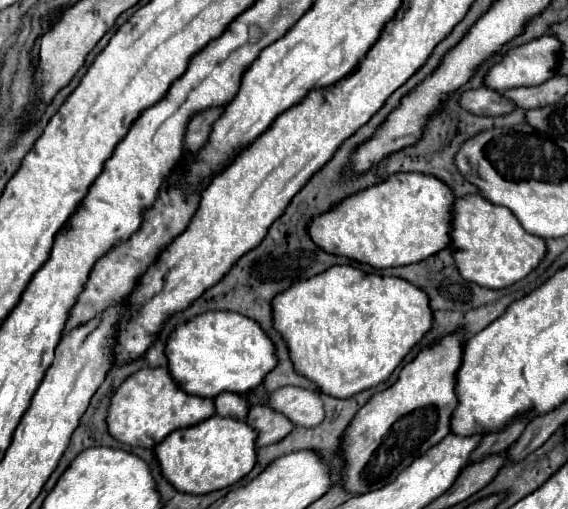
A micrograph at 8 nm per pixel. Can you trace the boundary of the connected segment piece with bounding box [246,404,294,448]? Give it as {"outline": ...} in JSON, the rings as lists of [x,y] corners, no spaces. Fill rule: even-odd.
{"outline":[[[252,404],[248,408],[246,424],[258,432],[258,438],[256,438],[258,448],[282,440],[282,436],[286,436],[286,432],[294,428],[294,424],[286,420],[286,416],[282,416],[280,412],[274,412],[264,404]]]}

